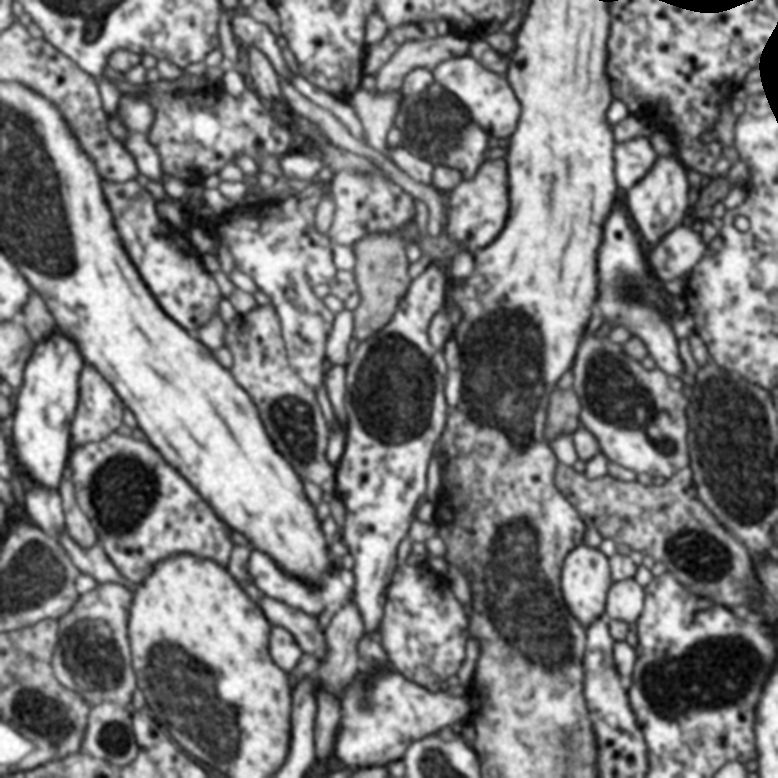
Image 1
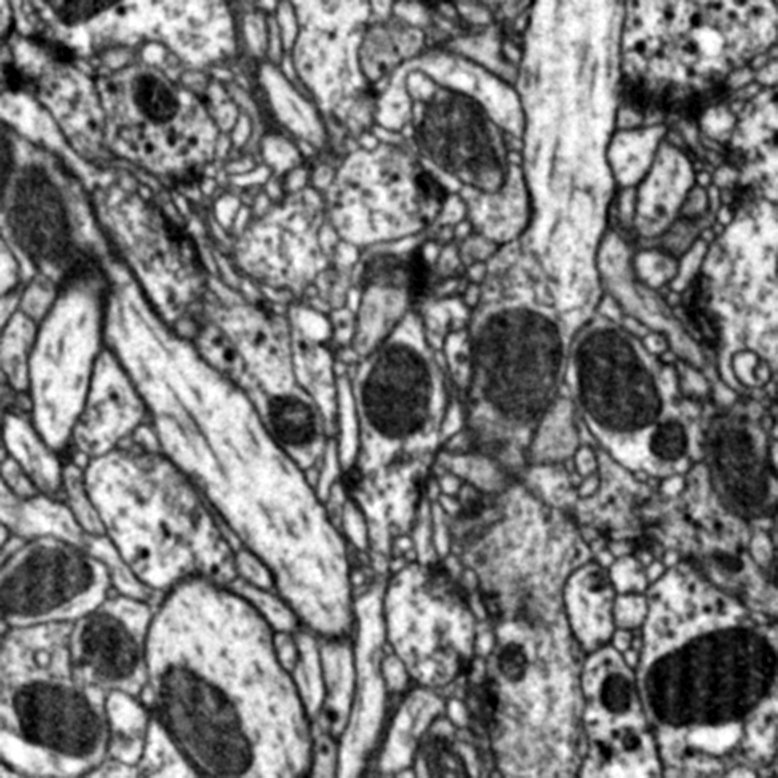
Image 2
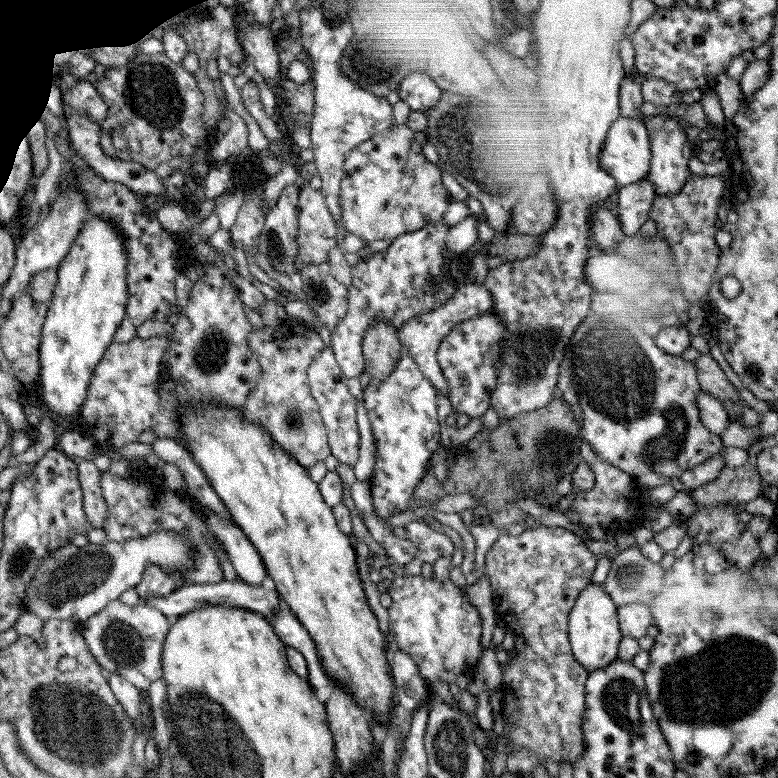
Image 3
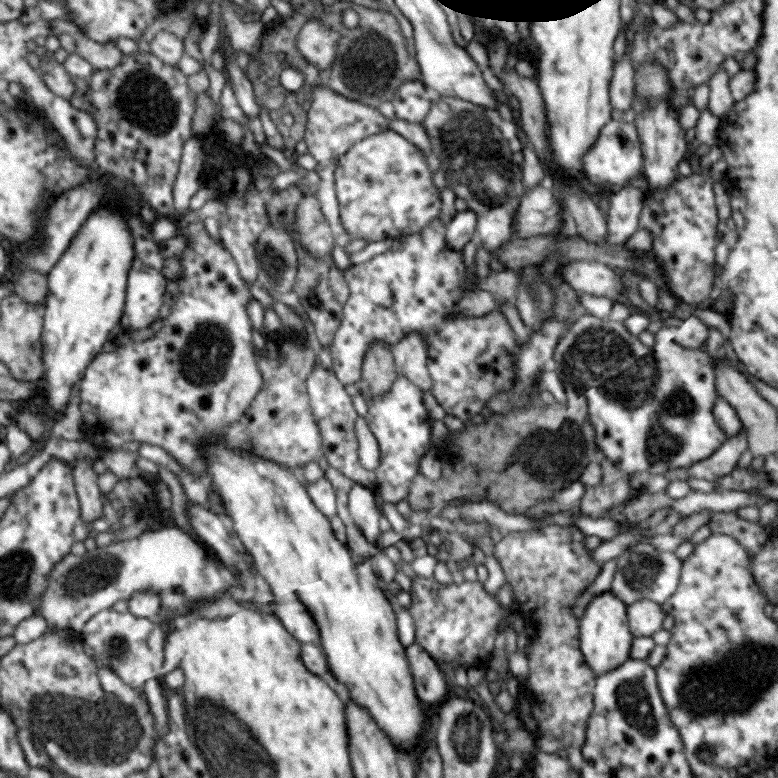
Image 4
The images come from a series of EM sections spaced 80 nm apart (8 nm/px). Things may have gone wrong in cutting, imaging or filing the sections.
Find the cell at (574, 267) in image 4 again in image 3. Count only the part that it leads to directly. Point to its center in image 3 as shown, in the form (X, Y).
(608, 273)

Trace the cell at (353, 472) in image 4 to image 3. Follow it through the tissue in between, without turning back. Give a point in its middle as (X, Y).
(337, 405)

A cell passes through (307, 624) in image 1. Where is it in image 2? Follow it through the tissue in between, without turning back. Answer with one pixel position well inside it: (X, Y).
(278, 615)

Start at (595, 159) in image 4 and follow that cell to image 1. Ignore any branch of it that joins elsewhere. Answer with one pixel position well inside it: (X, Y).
(635, 158)

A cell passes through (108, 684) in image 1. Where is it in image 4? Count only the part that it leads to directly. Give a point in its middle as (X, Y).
(134, 647)

